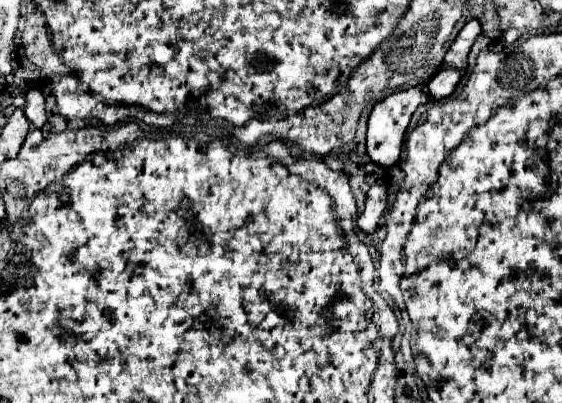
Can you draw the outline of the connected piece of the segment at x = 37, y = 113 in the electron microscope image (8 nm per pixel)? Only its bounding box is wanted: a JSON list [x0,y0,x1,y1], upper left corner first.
[26,88,46,128]

